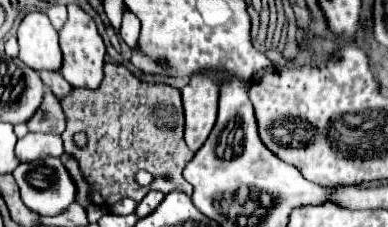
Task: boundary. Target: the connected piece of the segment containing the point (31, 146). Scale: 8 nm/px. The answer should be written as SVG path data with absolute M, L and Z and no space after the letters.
M28 132L16 144L16 154L22 162L34 162L48 156L62 156L62 138L56 134L34 134Z

